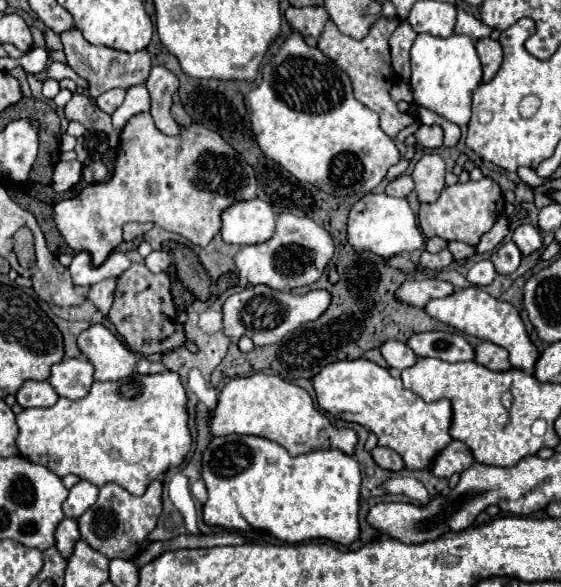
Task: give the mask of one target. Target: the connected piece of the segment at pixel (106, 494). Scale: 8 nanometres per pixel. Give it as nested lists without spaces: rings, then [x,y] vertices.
[[[152,481],[142,497],[130,495],[116,483],[100,487],[98,501],[78,519],[82,539],[108,559],[132,559],[144,545],[148,533],[156,527],[162,513],[162,483]]]

